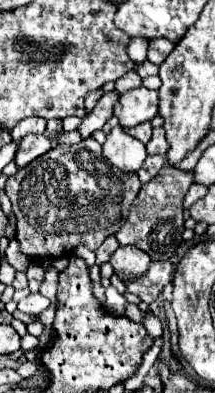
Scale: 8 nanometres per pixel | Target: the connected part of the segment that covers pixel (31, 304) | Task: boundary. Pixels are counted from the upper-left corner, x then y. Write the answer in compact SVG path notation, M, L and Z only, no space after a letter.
M31 293L31 295L27 295L23 301L17 303L19 311L29 313L29 315L39 315L39 313L45 311L49 305L51 305L51 301L49 301L47 297L43 297L41 293Z

